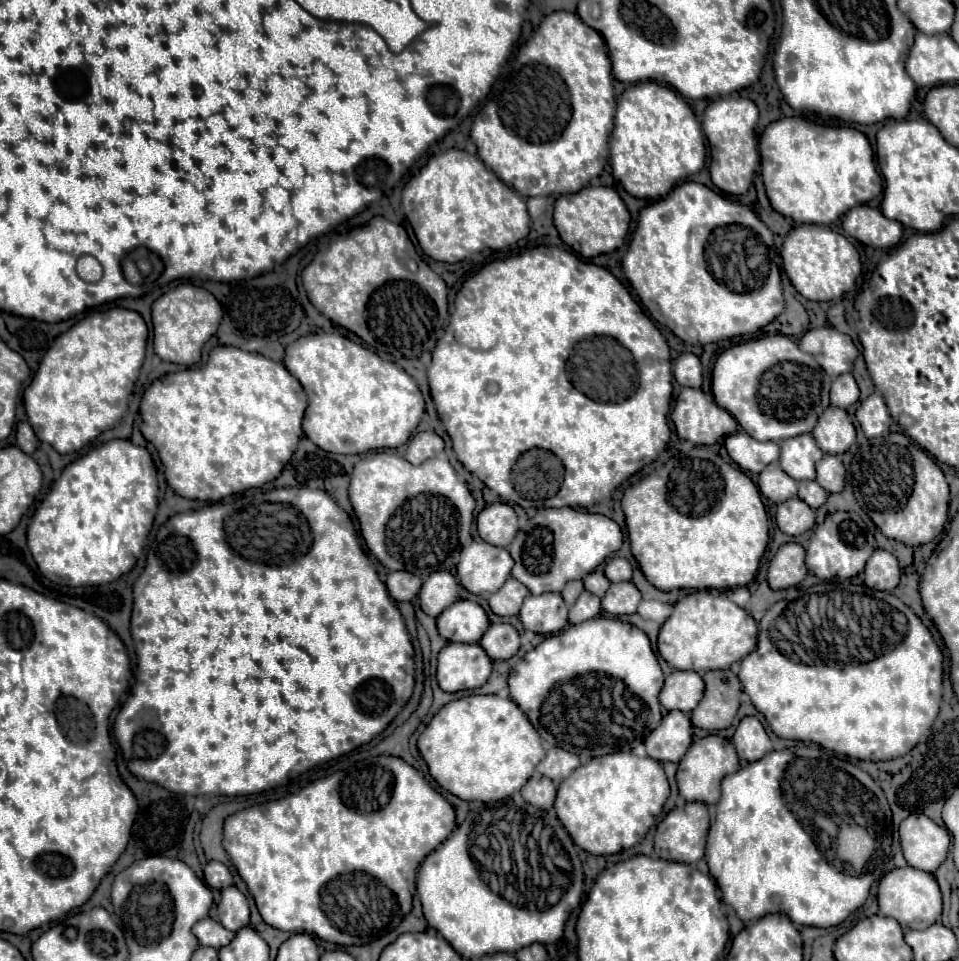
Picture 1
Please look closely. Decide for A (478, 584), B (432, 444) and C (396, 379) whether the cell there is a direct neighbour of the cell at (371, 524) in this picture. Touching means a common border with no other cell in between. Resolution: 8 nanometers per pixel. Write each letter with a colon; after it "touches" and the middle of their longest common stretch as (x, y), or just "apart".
A: touches (460, 553)
B: touches (421, 462)
C: touches (376, 450)

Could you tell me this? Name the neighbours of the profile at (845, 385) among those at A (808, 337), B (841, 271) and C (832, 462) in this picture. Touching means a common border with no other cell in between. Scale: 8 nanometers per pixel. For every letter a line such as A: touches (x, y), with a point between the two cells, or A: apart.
A: touches (842, 374)
B: apart
C: apart

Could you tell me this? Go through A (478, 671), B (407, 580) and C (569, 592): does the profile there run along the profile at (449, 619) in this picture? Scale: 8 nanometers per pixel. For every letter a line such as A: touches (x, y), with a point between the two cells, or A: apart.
A: touches (463, 642)
B: apart
C: apart

